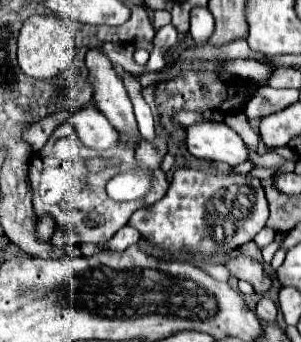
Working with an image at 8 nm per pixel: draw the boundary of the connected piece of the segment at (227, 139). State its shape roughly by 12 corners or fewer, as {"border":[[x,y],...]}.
{"border":[[225,123],[185,129],[187,151],[237,167],[249,159],[243,139]]}

